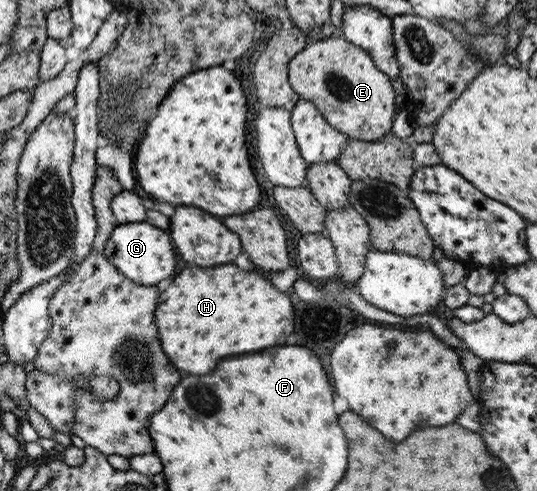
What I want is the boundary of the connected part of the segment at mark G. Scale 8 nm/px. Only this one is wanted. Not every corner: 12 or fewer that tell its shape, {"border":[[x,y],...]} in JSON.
{"border":[[118,224],[102,254],[133,283],[175,271],[167,233]]}

